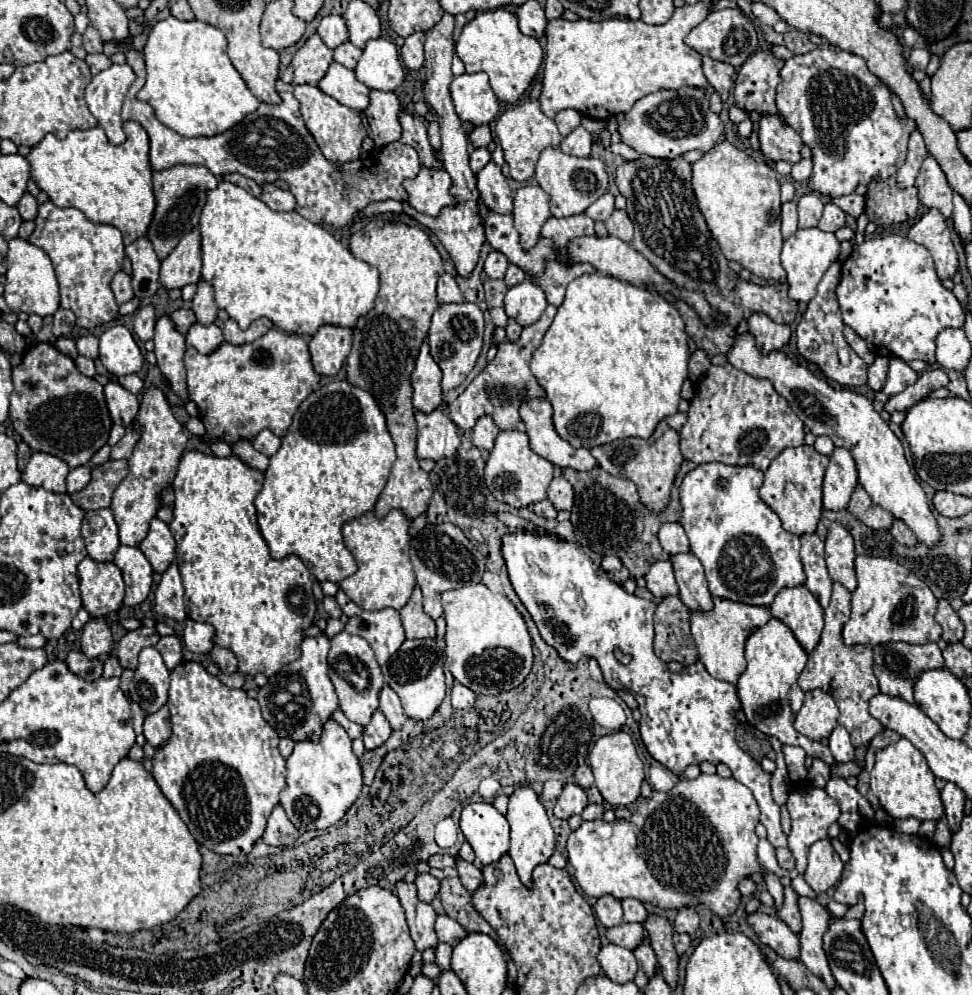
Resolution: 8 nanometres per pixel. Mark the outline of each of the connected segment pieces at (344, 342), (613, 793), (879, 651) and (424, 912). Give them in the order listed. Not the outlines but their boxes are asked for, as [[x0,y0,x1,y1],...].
[[309,325,351,375],[589,731,645,807],[873,641,943,703],[395,883,437,951]]

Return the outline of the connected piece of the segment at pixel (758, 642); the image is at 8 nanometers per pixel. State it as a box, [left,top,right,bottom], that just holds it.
[737,619,837,765]

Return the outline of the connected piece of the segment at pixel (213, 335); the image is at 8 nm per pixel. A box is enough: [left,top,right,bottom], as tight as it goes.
[185,323,223,353]

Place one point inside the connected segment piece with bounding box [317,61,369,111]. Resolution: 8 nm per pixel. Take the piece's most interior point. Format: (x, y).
(340, 83)

